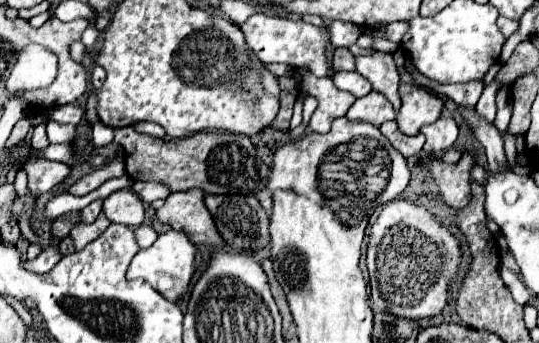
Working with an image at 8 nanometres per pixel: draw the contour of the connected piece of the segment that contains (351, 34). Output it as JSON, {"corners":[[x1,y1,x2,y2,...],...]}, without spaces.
{"corners":[[340,20,331,21,329,29,331,29,331,43,333,43,333,47,349,47,363,33,363,29,359,25,345,23,345,21]]}

